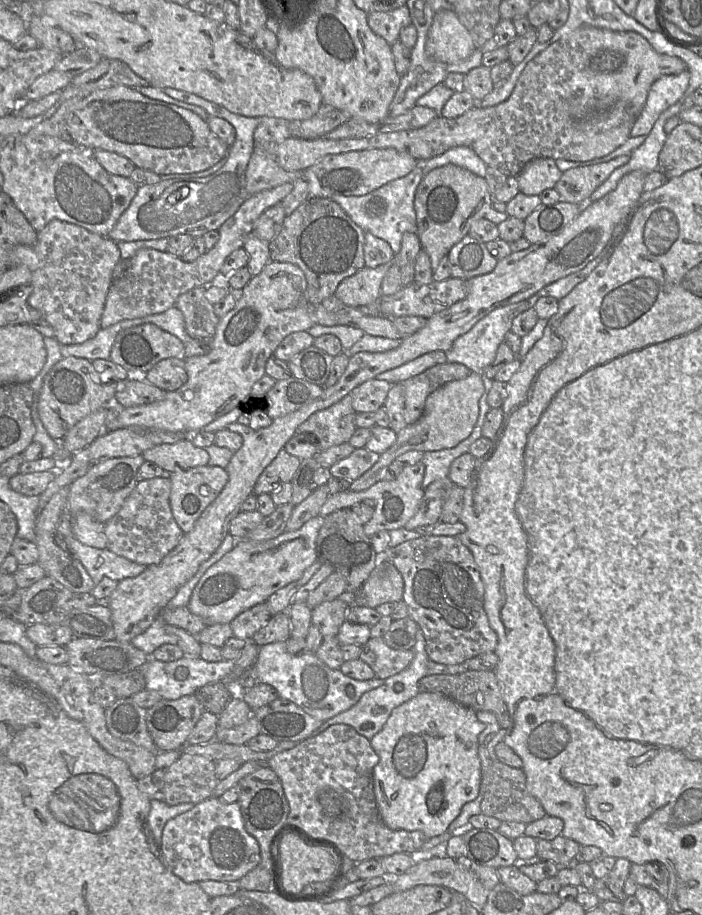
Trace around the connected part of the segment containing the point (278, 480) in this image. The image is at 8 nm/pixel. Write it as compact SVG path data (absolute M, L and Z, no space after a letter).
M282 449L275 459L263 470L254 486L254 494L271 494L282 484L289 483L295 476L301 460Z

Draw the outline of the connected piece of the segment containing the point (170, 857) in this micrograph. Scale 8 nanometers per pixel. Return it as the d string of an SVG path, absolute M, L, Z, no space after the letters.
M215 797L169 820L163 828L160 850L173 874L186 883L239 881L261 862L259 844L245 829L239 803L224 803Z

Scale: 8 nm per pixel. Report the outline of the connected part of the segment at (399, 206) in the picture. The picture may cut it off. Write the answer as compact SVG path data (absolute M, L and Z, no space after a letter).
M422 162L406 176L393 180L363 196L332 196L330 199L339 204L347 215L362 228L374 236L385 240L394 254L401 249L402 236L406 232L417 233L414 197L416 189L424 177Z

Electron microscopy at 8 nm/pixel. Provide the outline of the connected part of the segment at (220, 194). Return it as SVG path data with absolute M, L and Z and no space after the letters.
M169 87L162 90L172 98L203 108L210 116L225 119L235 128L236 138L229 147L223 167L207 177L189 181L164 179L156 184L138 186L129 207L107 235L116 242L170 238L178 234L188 234L193 238L203 237L209 231L218 231L249 197L246 189L246 169L253 153L254 131L260 117L232 113L223 106L183 90Z

